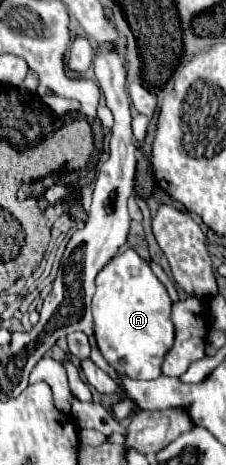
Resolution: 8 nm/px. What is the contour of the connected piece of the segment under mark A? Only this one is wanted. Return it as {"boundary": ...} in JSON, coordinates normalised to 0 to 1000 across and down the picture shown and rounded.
{"boundary":[[[580,533],[527,542],[429,589],[429,624],[412,637],[412,688],[429,748],[456,770],[527,800],[615,817],[712,809],[712,783],[765,744],[757,641],[739,619],[677,589],[668,572]]]}

